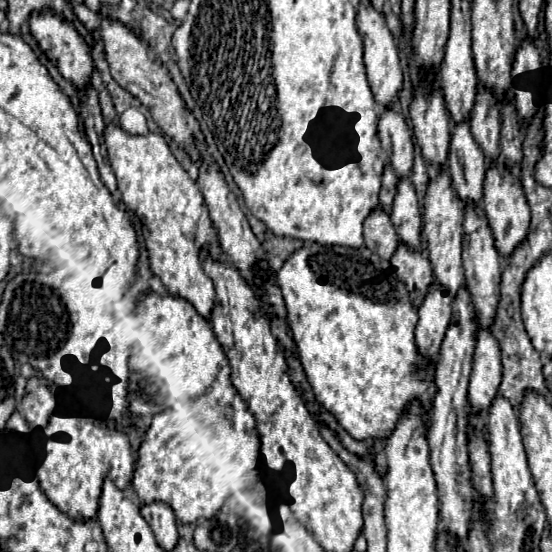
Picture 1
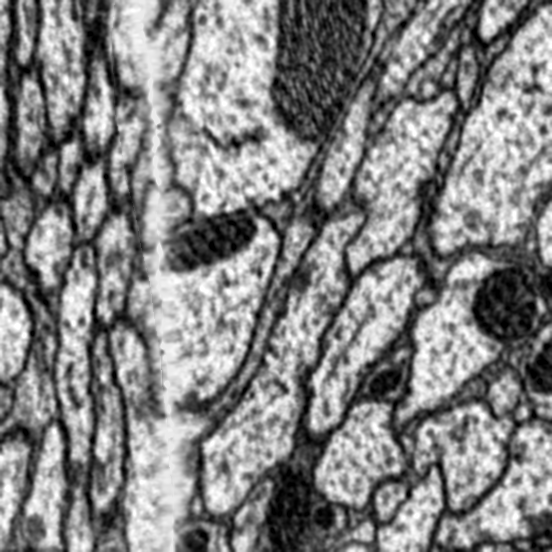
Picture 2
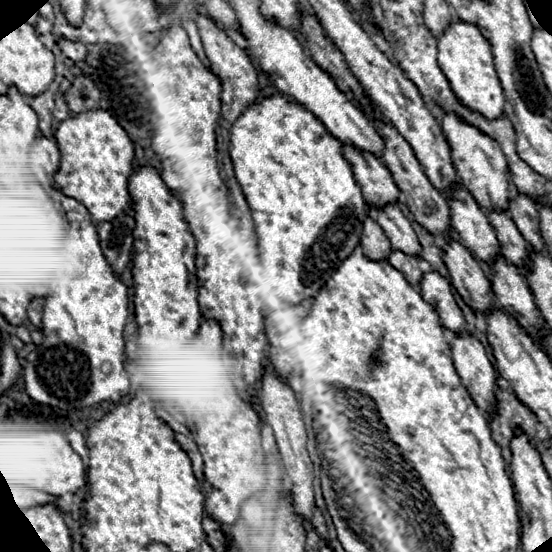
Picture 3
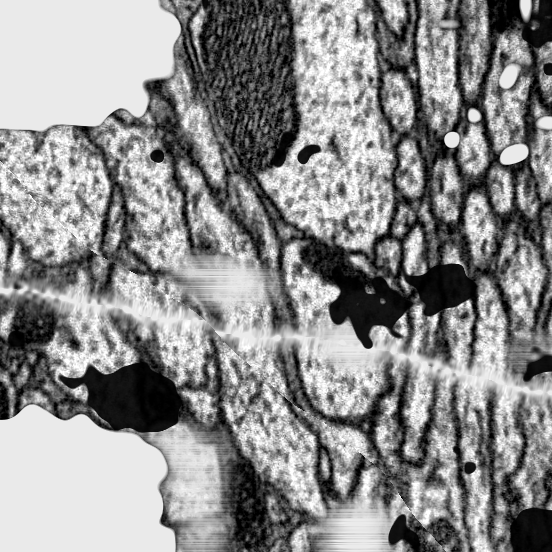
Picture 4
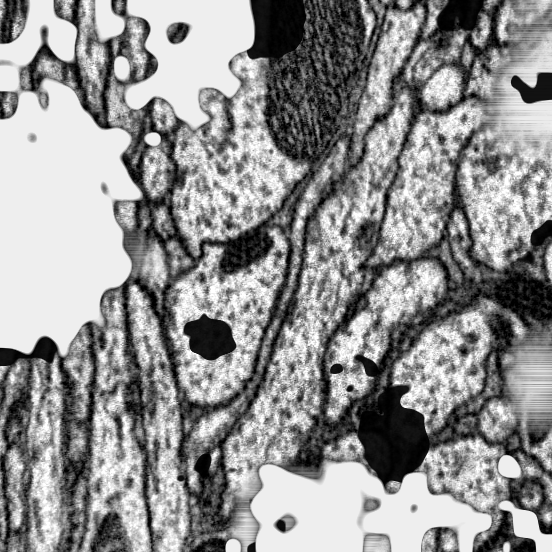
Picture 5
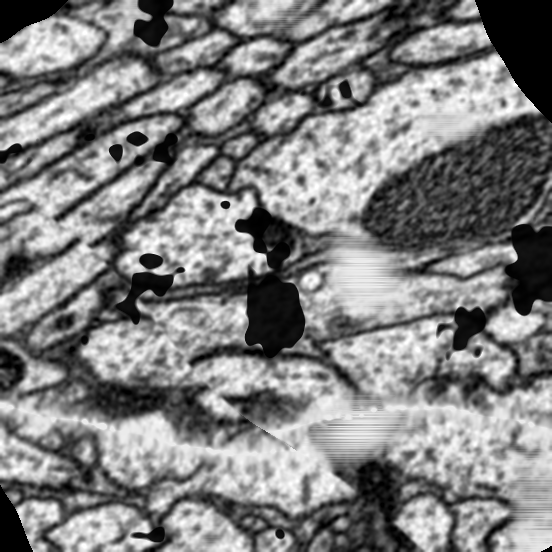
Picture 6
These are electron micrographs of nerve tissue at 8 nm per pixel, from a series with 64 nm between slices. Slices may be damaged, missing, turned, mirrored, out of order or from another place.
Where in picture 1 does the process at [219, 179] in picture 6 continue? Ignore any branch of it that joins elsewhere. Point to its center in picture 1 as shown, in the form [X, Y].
[379, 236]

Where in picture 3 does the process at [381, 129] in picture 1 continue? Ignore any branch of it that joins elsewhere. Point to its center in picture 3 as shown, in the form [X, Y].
[436, 290]

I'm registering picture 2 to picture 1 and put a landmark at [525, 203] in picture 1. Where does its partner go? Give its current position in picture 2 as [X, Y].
[33, 219]

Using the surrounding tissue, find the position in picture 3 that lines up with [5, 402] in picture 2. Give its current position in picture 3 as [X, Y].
[433, 28]

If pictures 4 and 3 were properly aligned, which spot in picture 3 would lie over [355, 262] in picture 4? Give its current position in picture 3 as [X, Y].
[339, 250]

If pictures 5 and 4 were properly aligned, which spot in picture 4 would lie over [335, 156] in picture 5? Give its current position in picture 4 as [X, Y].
[231, 164]

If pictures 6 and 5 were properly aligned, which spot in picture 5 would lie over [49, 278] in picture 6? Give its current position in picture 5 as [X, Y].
[160, 474]

